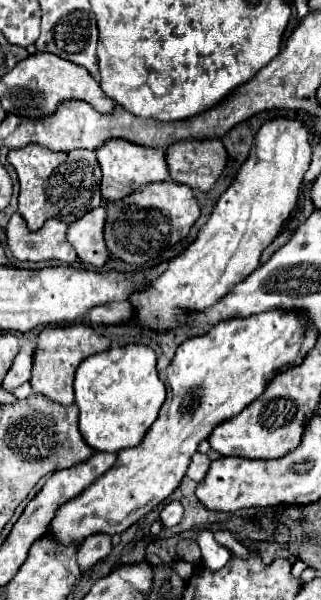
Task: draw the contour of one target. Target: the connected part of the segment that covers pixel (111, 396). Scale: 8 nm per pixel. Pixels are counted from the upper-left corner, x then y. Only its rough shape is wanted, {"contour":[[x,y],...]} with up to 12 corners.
{"contour":[[129,344],[75,374],[79,432],[93,450],[137,446],[165,384],[155,352]]}

